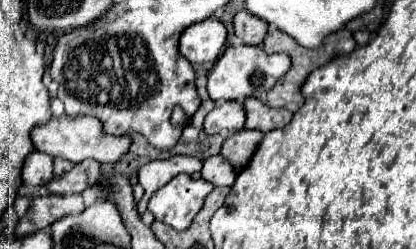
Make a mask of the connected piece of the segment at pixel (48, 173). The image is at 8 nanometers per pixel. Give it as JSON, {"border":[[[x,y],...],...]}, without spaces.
{"border":[[[35,150],[35,154],[25,160],[21,176],[25,186],[47,186],[53,178],[53,158]]]}

